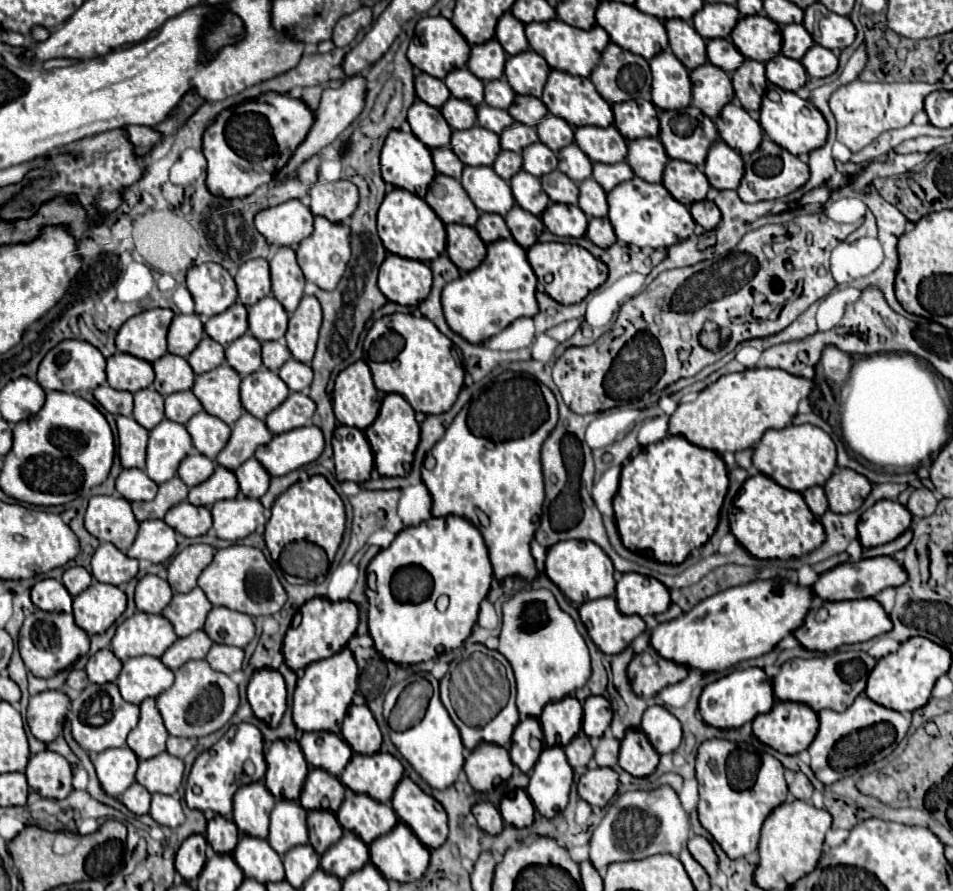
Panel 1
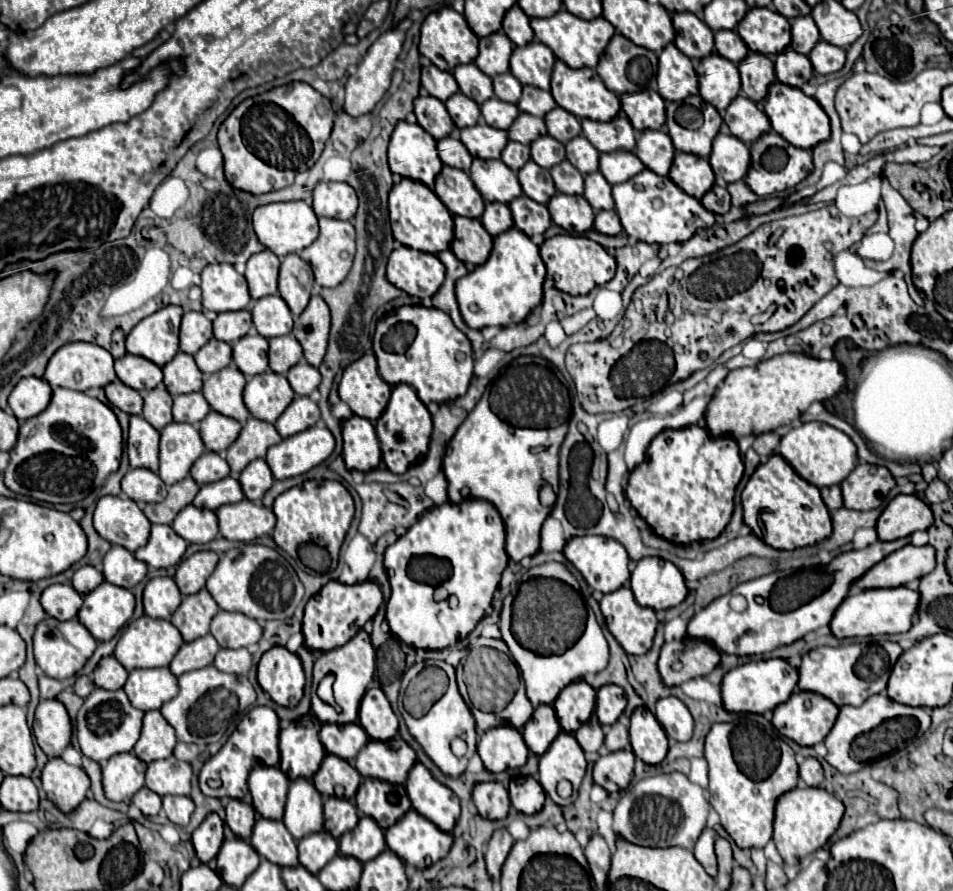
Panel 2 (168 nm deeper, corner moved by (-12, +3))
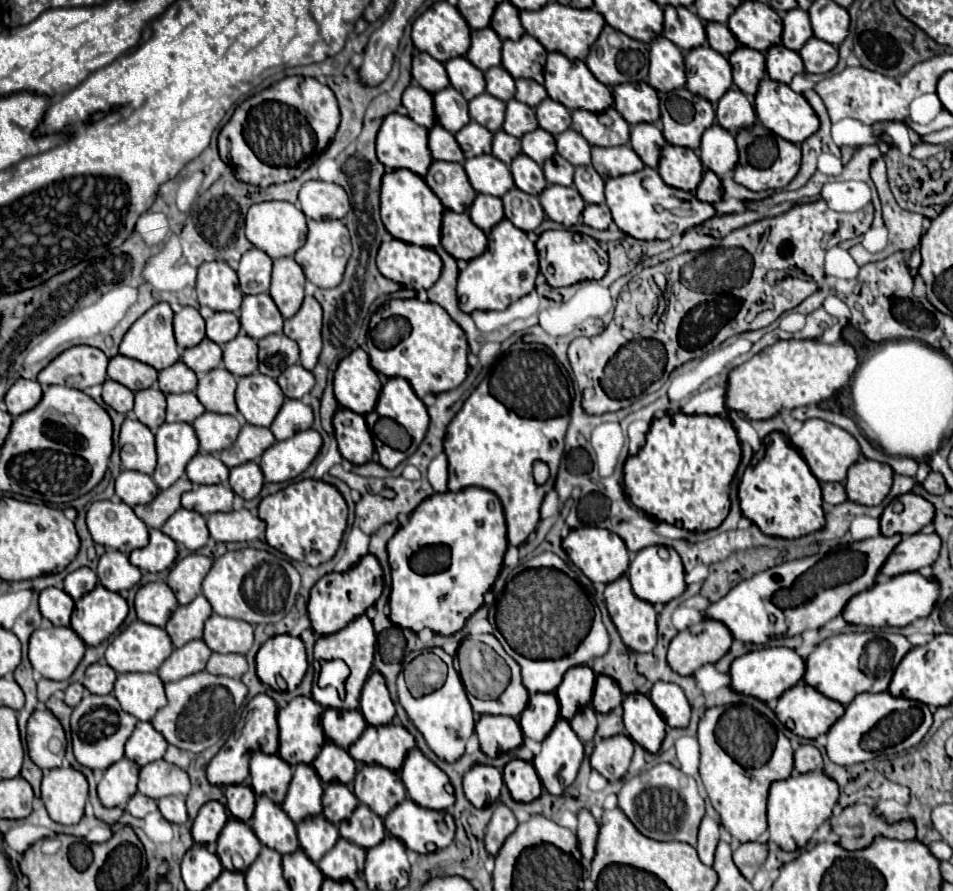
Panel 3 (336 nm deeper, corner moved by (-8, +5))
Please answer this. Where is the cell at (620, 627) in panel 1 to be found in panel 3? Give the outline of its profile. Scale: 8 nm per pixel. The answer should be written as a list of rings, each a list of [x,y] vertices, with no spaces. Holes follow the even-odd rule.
[[[626,576],[616,578],[604,590],[606,606],[624,644],[634,652],[652,652],[656,646],[656,610],[640,600]]]

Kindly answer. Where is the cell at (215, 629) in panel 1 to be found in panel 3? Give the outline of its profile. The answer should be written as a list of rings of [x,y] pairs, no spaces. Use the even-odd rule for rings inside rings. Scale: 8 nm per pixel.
[[[212,614],[204,626],[204,642],[218,654],[246,654],[252,646],[252,626],[244,620]]]

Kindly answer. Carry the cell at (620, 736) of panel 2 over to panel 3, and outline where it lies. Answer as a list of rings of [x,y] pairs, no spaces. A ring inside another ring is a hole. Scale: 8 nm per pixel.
[[[608,712],[608,714],[600,714],[600,722],[598,722],[598,730],[596,734],[600,738],[610,738],[614,734],[624,734],[626,728],[622,724],[622,716],[618,712]]]

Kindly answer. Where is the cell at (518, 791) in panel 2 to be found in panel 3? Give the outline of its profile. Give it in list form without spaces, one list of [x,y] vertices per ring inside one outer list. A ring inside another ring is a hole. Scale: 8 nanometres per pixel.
[[[510,760],[504,766],[504,782],[516,802],[532,802],[542,794],[540,778],[526,760]]]

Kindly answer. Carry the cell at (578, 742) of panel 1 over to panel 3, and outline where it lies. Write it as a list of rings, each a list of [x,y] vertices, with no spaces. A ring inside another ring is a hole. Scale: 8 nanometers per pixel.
[[[586,704],[572,720],[570,720],[572,730],[578,734],[578,738],[582,742],[590,740],[596,734],[596,710],[592,708],[592,704]]]

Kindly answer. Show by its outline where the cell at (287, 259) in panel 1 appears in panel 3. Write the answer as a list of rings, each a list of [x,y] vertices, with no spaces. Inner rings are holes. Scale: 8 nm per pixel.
[[[294,258],[274,260],[270,296],[284,318],[290,318],[298,312],[304,298],[304,282],[304,272]]]

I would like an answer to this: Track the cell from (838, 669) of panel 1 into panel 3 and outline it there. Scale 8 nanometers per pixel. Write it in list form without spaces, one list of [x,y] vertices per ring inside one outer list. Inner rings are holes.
[[[848,632],[826,638],[806,658],[804,682],[824,696],[848,706],[860,692],[884,692],[902,656],[912,644],[902,634],[890,632]]]

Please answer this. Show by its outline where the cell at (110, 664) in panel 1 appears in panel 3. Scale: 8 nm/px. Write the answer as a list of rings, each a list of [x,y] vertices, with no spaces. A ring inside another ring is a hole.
[[[92,664],[86,670],[86,678],[84,678],[84,688],[90,690],[92,694],[110,694],[114,688],[114,680],[116,680],[116,672],[106,666],[106,664]]]

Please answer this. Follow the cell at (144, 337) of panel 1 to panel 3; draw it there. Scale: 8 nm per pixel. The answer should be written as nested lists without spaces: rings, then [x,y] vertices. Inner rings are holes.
[[[166,302],[154,304],[124,334],[120,354],[164,370],[178,362],[178,348],[172,332],[172,308]]]

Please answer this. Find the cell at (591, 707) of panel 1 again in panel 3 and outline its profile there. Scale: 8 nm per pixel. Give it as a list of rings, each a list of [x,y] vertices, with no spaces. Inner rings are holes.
[[[600,674],[596,678],[592,704],[594,704],[596,712],[602,712],[602,714],[608,714],[610,710],[614,710],[616,706],[622,704],[622,692],[620,692],[618,684],[610,676]]]

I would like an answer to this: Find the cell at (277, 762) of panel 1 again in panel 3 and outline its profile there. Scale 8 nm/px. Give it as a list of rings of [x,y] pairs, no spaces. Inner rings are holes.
[[[296,696],[278,712],[278,726],[280,726],[280,748],[278,754],[290,766],[296,764],[312,764],[320,748],[324,746],[324,730],[322,730],[322,712],[324,708],[312,700],[312,696]]]

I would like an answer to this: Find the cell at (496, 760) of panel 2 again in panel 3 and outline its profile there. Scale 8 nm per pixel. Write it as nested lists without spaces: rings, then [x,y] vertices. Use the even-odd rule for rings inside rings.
[[[480,716],[476,722],[476,734],[482,752],[492,758],[522,744],[520,724],[512,716]]]

